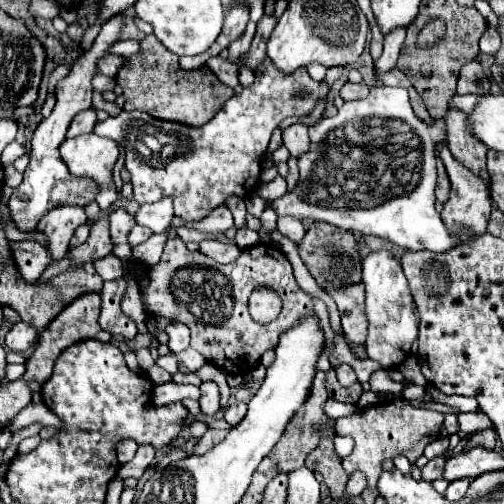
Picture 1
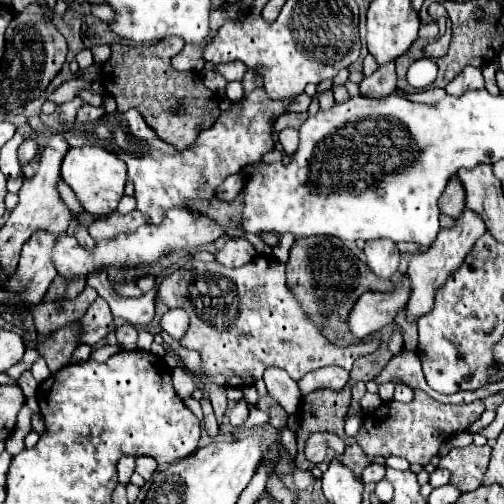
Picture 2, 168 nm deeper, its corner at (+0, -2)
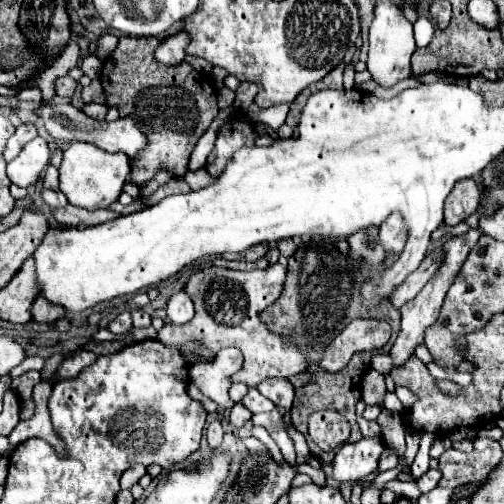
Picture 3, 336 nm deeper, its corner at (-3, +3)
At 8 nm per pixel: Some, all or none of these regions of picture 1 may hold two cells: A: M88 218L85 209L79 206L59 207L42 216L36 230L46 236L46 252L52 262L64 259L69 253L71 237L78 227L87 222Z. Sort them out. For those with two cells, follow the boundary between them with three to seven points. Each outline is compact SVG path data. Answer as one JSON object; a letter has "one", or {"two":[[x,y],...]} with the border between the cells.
{"A":"one"}

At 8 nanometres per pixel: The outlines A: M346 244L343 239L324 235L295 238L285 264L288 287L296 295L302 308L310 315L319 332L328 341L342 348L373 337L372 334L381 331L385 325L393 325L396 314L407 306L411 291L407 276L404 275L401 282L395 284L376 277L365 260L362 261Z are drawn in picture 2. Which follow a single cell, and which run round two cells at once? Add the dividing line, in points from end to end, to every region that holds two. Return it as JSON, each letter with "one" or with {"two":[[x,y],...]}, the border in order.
{"A":{"two":[[395,284],[390,291],[365,291],[349,309],[346,324],[358,340]]}}

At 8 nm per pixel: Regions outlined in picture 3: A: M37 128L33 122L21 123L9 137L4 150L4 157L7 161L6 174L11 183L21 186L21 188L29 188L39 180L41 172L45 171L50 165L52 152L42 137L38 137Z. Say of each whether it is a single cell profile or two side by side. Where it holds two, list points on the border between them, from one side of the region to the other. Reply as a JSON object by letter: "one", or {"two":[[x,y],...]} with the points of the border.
{"A":{"two":[[38,137],[31,139],[7,162]]}}

